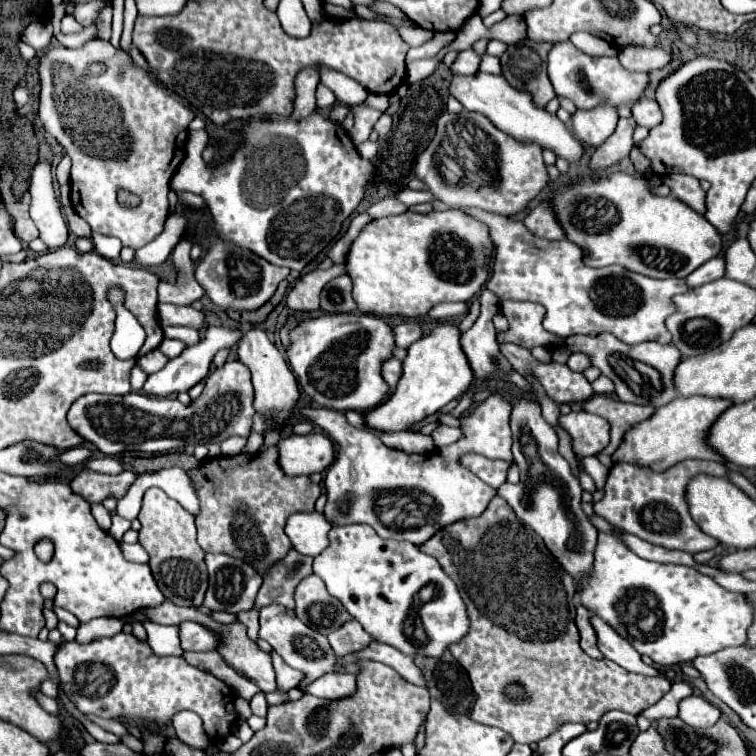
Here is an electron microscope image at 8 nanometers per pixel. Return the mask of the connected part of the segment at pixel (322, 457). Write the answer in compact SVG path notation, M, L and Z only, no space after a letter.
M324 433L288 435L280 441L280 465L288 475L310 476L326 471L334 461L334 443Z

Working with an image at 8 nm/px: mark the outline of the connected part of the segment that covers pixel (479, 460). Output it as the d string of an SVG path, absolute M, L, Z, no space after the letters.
M464 455L462 463L476 473L484 483L488 483L490 487L498 489L502 483L506 483L506 475L508 469L512 467L510 461L502 461L502 459L486 459L480 455Z

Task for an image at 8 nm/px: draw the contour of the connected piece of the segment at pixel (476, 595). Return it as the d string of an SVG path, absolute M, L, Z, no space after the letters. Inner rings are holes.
M494 497L482 517L458 521L456 525L442 529L424 545L420 545L420 549L436 557L444 571L456 579L460 595L468 605L472 629L460 645L452 645L450 653L468 671L472 689L478 697L470 713L476 723L502 729L516 743L536 745L536 741L542 741L550 733L558 731L564 723L590 723L594 717L602 717L612 709L638 715L640 711L654 705L664 693L668 693L666 677L640 677L636 673L628 673L614 661L592 659L580 649L580 633L574 623L576 601L572 607L572 599L576 597L572 575L562 569L562 565L546 549L544 541L536 533L532 535L532 529L516 517L502 497ZM514 681L530 689L530 701L510 703L502 695L502 689Z

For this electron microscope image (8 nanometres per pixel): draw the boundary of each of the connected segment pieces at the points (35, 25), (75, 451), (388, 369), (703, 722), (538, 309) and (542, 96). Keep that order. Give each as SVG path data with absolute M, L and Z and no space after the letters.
M50 21L45 23L32 22L24 29L22 33L22 41L24 43L34 47L36 51L46 51L48 45L50 45L50 39L52 39L52 25Z
M72 447L72 449L60 453L58 461L73 466L78 465L78 463L84 463L84 461L90 459L92 455L94 455L94 451L90 451L90 449L86 449L86 447Z
M388 359L388 363L384 363L382 373L384 373L384 379L388 381L390 389L394 391L396 385L398 385L398 379L402 377L402 361L398 361L398 359Z
M690 695L680 703L678 717L690 727L712 727L720 719L720 709L700 695Z
M502 301L500 311L508 319L508 329L496 331L498 345L514 343L514 345L532 349L536 345L562 347L566 343L564 337L548 333L542 327L542 319L544 319L546 311L538 303L532 303L532 301Z
M522 39L520 43L510 45L500 57L504 79L512 87L528 91L538 107L546 107L546 103L556 97L546 75L548 49L552 49L552 43Z

